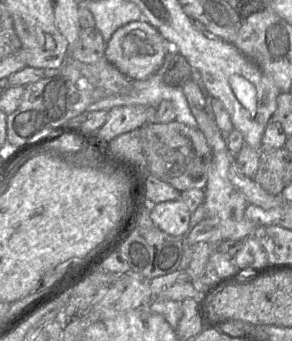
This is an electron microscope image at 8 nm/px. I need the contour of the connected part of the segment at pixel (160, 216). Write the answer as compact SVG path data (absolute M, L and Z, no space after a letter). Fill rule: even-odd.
M181 198L150 205L150 218L160 230L175 237L187 236L191 213Z

